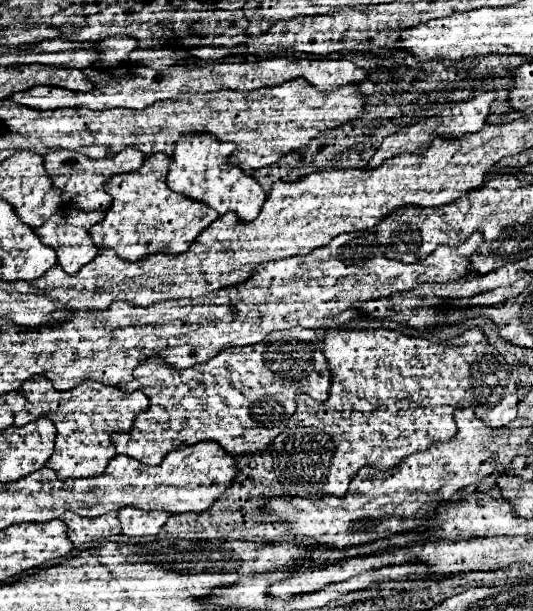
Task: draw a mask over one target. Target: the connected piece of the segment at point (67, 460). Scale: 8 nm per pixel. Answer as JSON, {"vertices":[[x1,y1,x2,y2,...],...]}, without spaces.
{"vertices":[[31,376,23,382,21,392,29,402,23,418,31,420,31,412,45,412,57,426,55,452,49,458,47,466,53,468,61,480,101,474,107,462,117,454,111,442,111,432,129,432,137,414,145,412,149,406,147,396,139,390,123,392,117,386,107,386,95,380,85,380,77,388,61,392,55,390,49,380]]}

